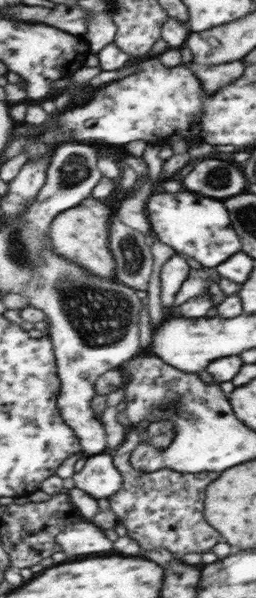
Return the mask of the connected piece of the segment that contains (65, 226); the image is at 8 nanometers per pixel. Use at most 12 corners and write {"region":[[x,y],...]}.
{"region":[[89,196],[49,223],[53,251],[113,280],[109,209]]}

